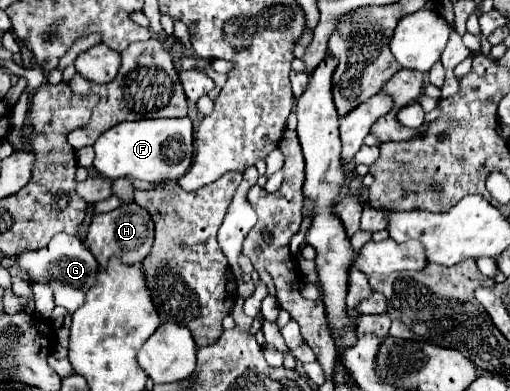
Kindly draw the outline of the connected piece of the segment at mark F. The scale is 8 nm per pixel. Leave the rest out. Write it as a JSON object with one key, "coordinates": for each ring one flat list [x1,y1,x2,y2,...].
{"coordinates":[[140,119,124,121,108,129,94,143,96,159,94,169,100,177,118,179,132,175,148,183,178,181,192,163,194,139,192,139,192,121,184,119]]}

